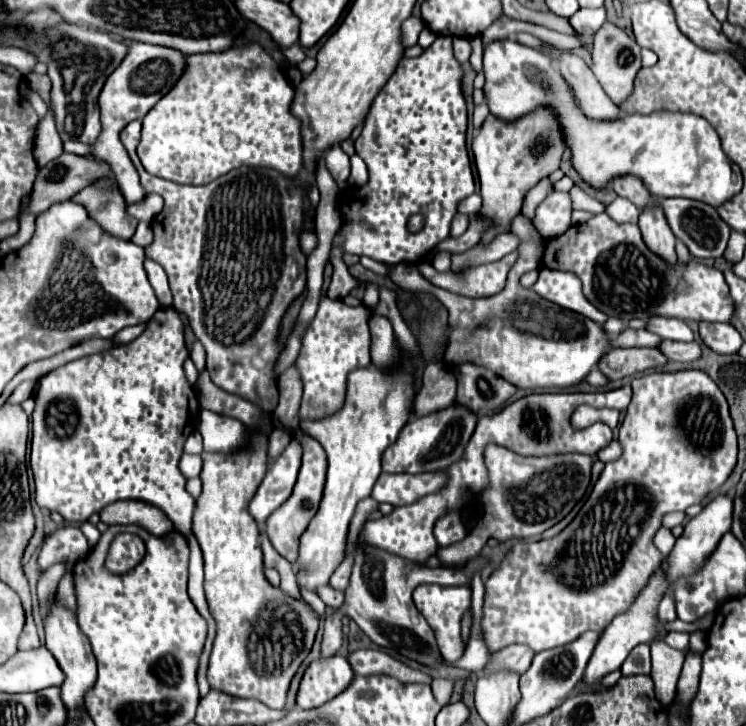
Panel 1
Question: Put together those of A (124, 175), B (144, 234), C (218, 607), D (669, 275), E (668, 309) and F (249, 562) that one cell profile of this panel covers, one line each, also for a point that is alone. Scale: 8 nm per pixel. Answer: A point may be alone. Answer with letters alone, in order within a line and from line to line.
A
B
C F
D E

